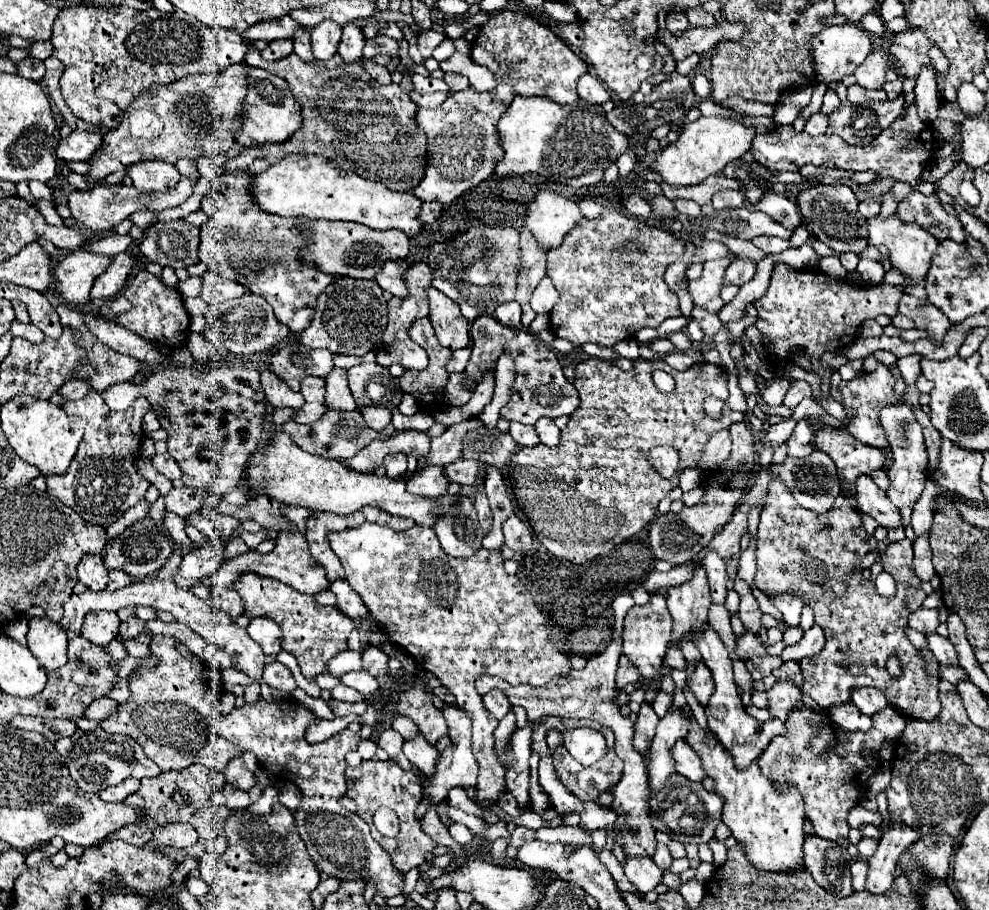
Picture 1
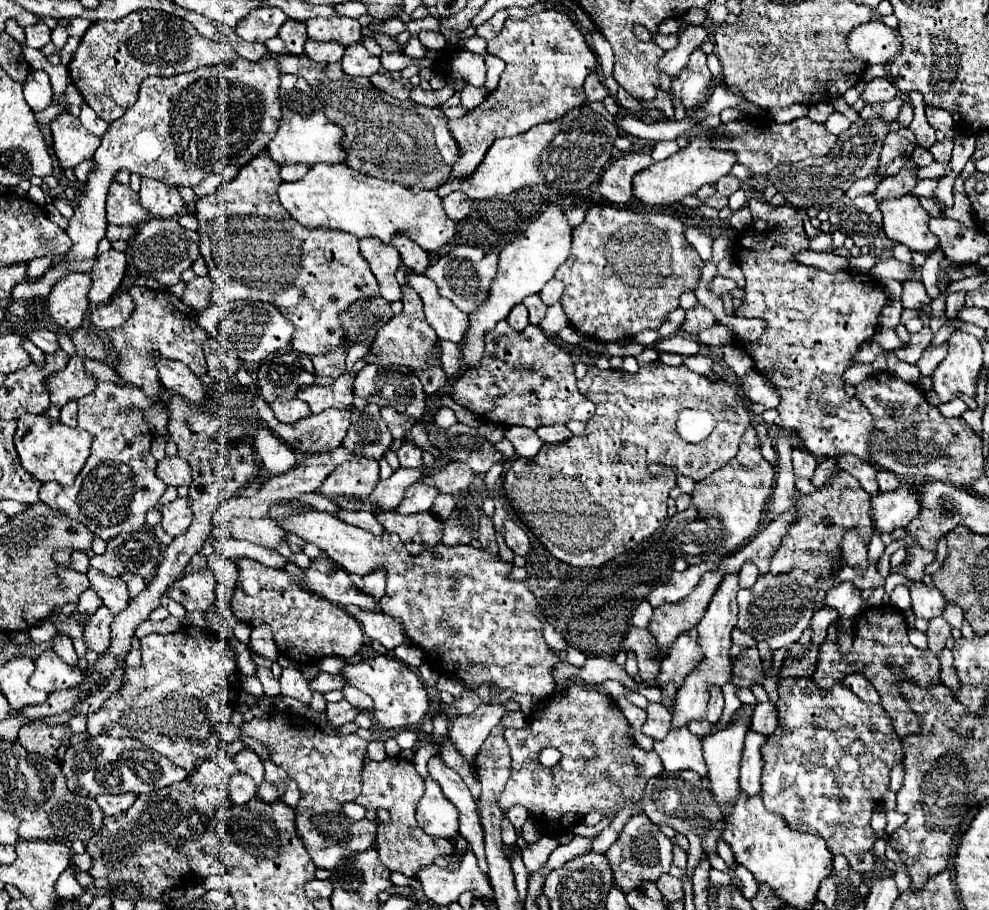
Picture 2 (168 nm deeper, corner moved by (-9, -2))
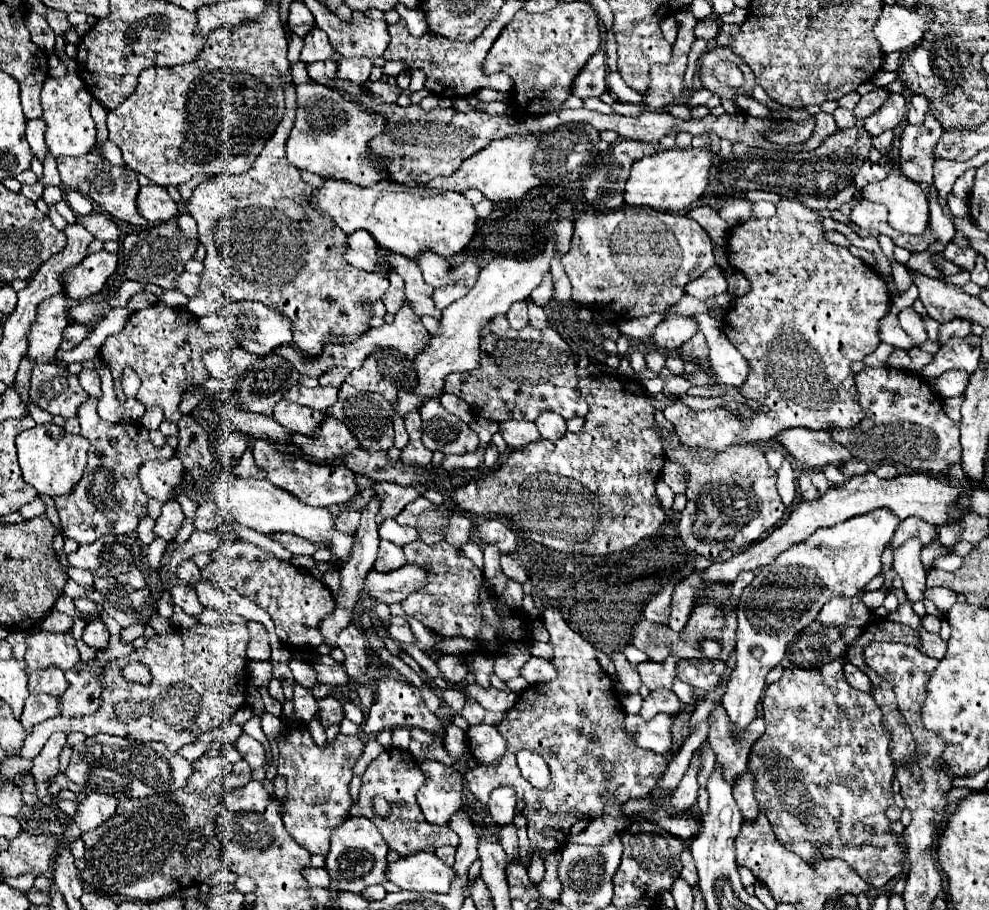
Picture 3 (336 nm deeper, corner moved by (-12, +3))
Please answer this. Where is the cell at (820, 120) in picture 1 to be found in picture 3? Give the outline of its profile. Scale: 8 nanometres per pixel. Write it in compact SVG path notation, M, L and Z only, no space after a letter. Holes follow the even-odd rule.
M836 108L834 118L836 118L838 128L852 128L856 124L856 118L854 118L852 110L848 110L848 108Z

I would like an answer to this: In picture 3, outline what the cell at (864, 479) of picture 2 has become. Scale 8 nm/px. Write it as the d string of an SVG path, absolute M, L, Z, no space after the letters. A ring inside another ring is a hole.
M788 428L780 432L774 442L786 448L788 454L792 454L804 466L804 470L822 470L828 464L848 462L852 458L850 450L838 446L838 442L834 442L828 432Z

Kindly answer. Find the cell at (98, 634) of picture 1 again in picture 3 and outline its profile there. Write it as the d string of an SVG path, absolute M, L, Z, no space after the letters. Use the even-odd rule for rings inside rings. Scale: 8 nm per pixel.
M94 620L94 622L88 622L86 628L84 628L84 634L82 634L82 640L94 648L94 650L104 650L108 646L108 628L104 622L100 620Z

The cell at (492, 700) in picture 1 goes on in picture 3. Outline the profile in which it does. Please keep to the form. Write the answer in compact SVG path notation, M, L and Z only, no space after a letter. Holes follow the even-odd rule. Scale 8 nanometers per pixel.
M466 700L466 704L464 704L464 708L462 708L462 716L468 720L468 724L470 726L474 726L474 724L480 724L482 720L484 720L484 708L478 704L478 702L474 702L474 700Z

